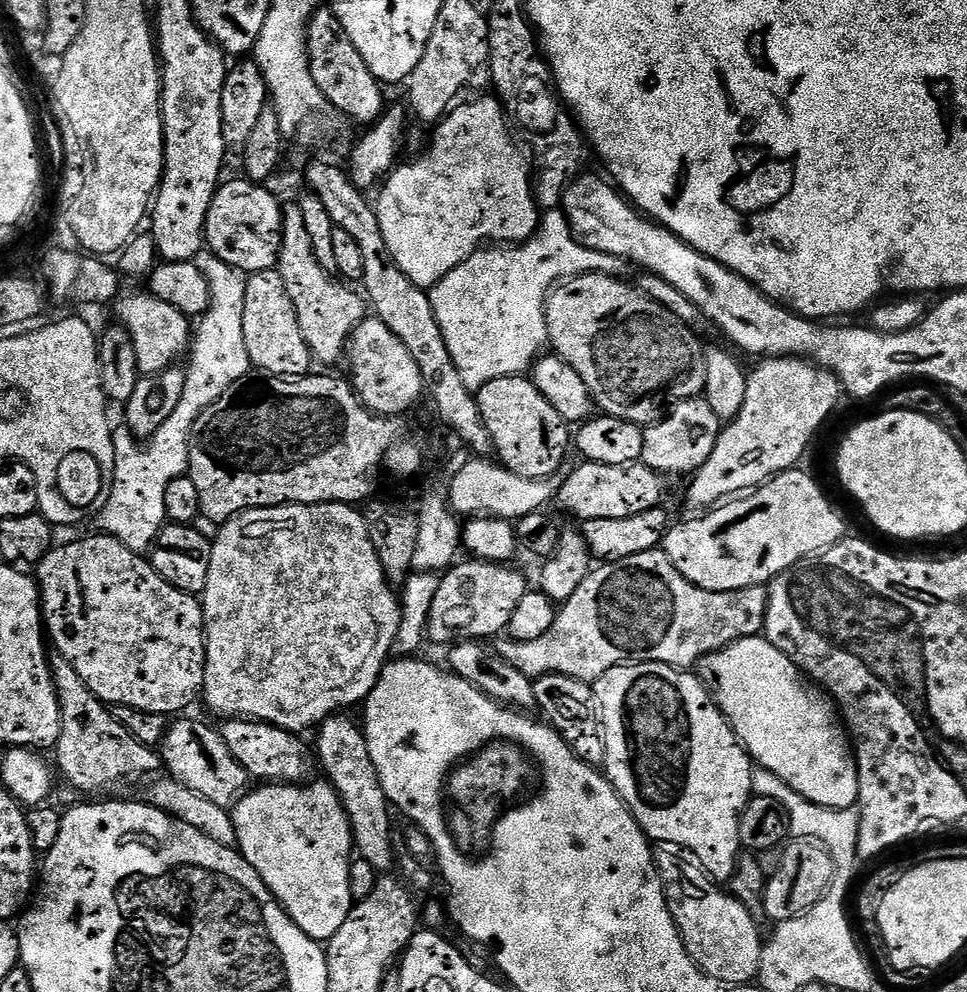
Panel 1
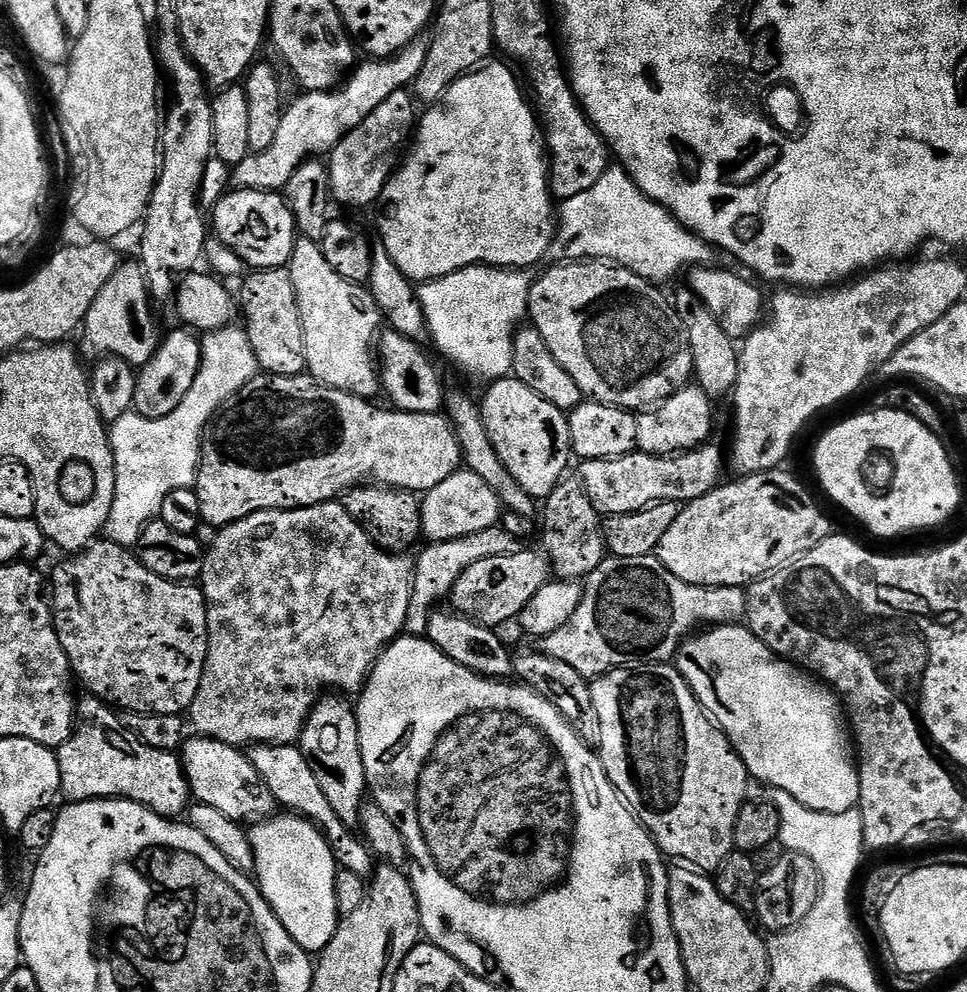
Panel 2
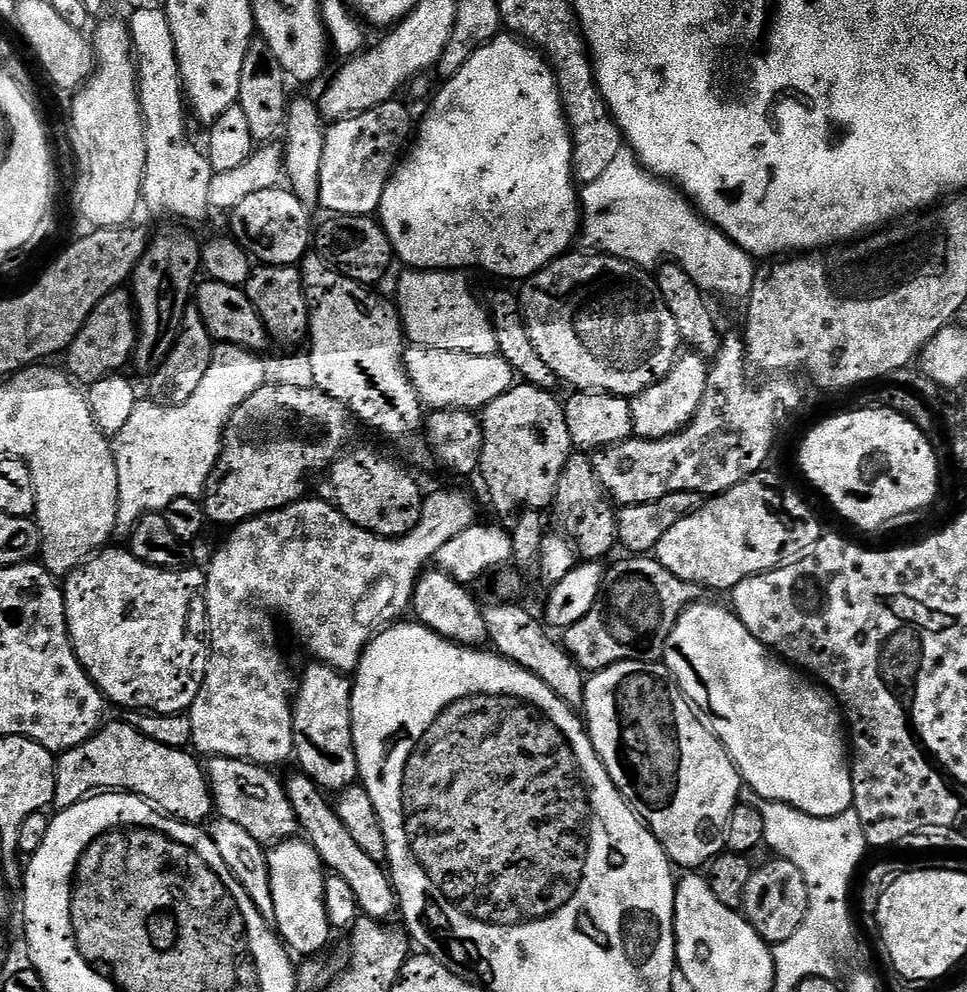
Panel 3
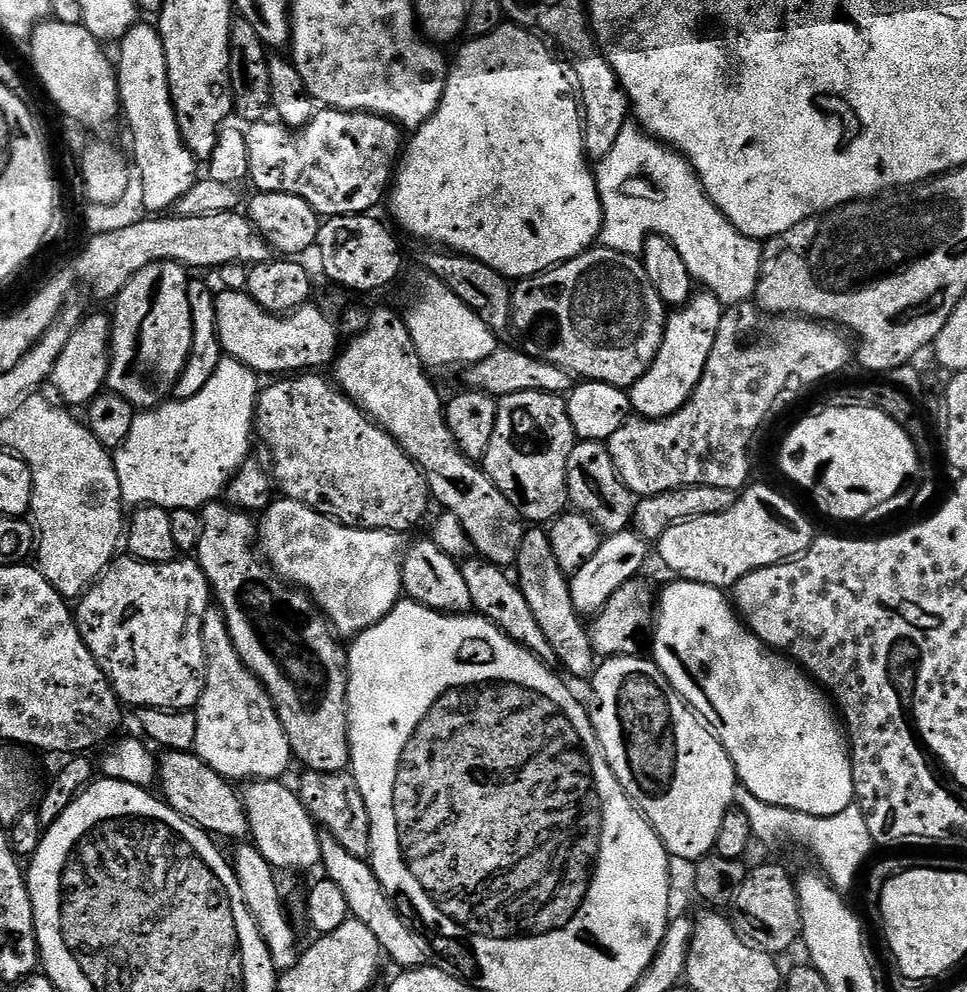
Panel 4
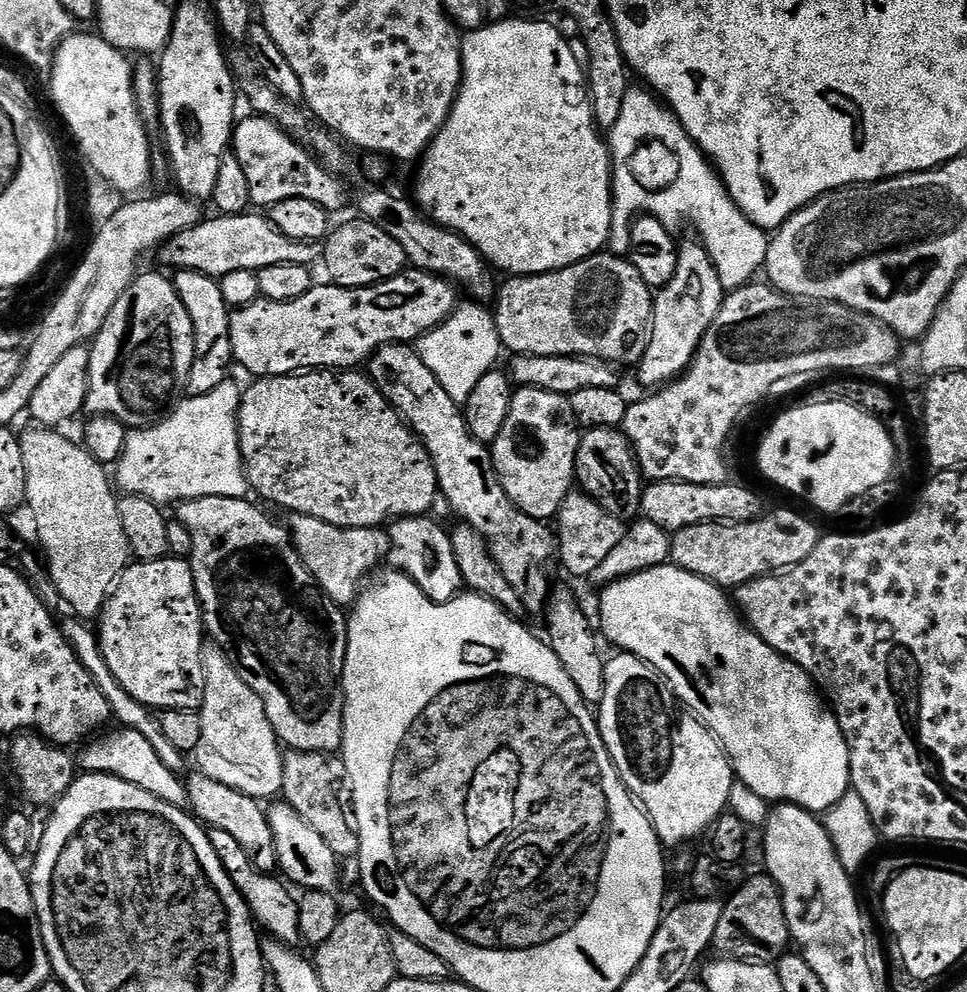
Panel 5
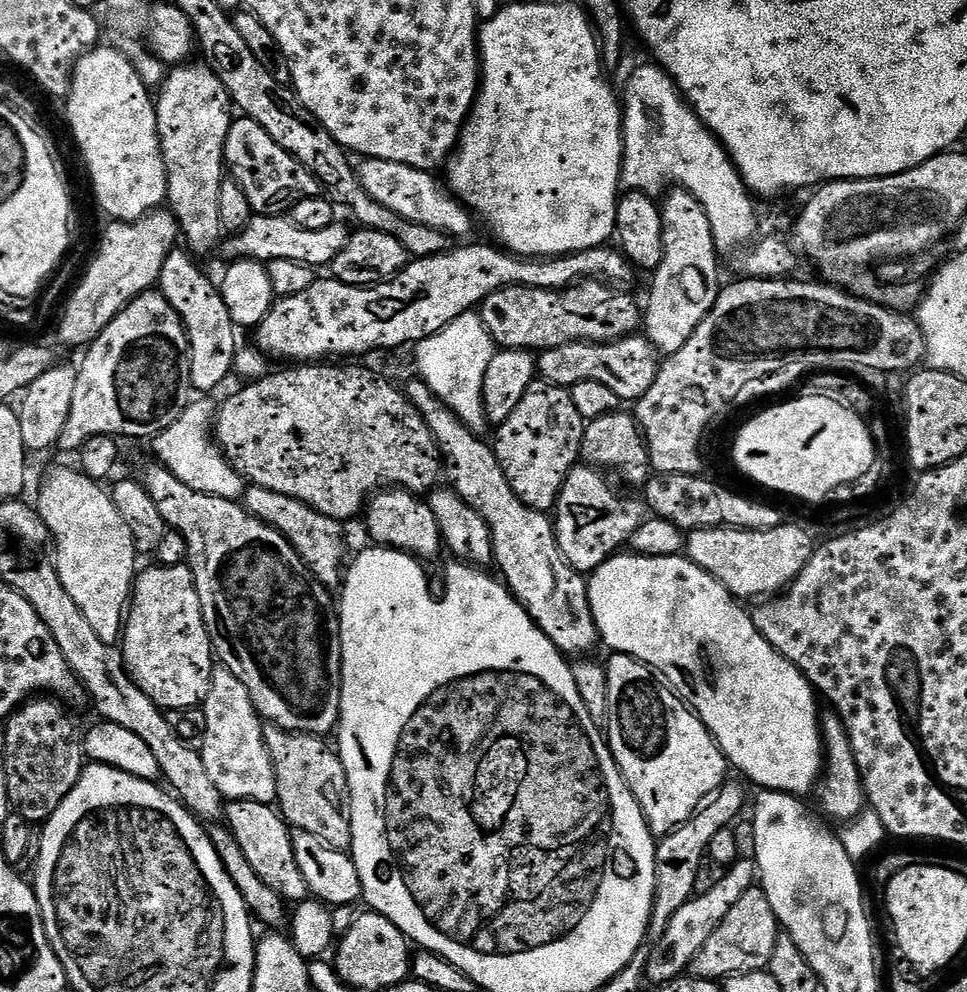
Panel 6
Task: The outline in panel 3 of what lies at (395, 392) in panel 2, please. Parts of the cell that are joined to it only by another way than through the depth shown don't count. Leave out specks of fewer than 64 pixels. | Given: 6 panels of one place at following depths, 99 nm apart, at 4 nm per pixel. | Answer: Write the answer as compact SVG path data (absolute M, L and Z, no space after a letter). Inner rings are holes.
M412 344L404 350L404 369L418 394L425 409L461 408L467 412L483 410L494 398L502 398L506 390L510 390L517 383L518 377L515 369L502 358L499 352L494 354L462 354L458 350L434 350L421 344Z

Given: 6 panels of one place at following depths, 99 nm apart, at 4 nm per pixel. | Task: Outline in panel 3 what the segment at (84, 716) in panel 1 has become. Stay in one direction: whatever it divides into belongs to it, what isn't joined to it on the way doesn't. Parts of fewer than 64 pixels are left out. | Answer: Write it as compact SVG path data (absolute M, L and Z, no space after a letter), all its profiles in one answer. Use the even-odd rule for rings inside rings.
M127 722L105 723L86 742L59 753L56 760L56 789L51 807L63 810L74 806L80 800L99 793L101 790L119 790L142 797L153 808L163 812L166 816L171 816L174 820L183 820L186 824L197 826L203 825L214 812L212 788L208 784L208 773L205 765L199 764L195 758L197 759L191 751L162 746L162 742L154 742L154 738L146 738Z

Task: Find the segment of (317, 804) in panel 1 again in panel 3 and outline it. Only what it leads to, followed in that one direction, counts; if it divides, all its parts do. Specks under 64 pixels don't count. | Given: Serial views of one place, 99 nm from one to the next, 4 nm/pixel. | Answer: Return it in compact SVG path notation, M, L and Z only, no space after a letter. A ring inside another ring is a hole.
M304 838L282 840L268 852L270 894L274 894L274 928L297 957L312 958L328 944L334 929L326 918L324 877L326 869L320 855Z

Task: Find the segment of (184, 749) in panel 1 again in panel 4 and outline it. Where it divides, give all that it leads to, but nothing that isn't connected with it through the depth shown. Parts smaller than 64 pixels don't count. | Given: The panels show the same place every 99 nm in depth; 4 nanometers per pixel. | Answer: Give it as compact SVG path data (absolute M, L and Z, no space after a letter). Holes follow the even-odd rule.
M249 780L243 785L242 799L246 818L248 819L248 831L250 833L251 843L259 848L262 858L270 862L272 868L277 870L310 870L321 863L320 861L320 837L318 825L312 816L302 806L299 795L292 792L280 780Z

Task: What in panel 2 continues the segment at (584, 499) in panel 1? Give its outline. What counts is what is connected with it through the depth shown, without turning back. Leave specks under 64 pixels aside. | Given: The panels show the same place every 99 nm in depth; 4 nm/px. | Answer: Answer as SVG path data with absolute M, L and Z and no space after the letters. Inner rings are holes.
M714 442L700 444L690 452L678 452L675 456L651 456L639 450L620 456L616 460L586 460L579 465L579 479L588 492L590 502L600 512L601 517L618 514L634 514L644 508L661 502L687 502L710 494L721 483L724 468L726 472L726 452Z

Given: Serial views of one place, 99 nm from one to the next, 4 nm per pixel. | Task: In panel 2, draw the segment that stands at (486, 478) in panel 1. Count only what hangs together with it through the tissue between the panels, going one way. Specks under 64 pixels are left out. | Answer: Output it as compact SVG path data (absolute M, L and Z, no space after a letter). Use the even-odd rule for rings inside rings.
M461 470L450 474L446 482L438 482L434 490L423 493L420 517L424 523L423 535L429 541L440 544L497 527L502 520L502 505L498 494L486 486L478 474Z

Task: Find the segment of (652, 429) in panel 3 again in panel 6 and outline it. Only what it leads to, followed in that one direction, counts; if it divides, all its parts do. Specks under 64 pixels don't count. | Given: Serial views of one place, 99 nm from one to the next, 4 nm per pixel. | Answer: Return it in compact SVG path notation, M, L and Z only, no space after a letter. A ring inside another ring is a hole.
M676 186L663 193L660 213L664 253L662 262L651 273L648 305L645 303L642 308L642 332L657 353L669 357L690 342L694 330L720 296L722 279L710 218L706 218L702 202L686 189Z

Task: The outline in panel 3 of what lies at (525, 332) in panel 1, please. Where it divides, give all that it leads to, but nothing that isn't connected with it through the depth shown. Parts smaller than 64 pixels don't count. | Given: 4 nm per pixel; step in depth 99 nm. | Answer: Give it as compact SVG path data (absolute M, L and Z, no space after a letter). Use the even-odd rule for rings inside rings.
M621 150L613 164L594 182L583 185L578 195L582 213L579 235L582 244L584 240L585 249L617 256L645 270L655 269L665 258L671 258L682 266L682 270L686 270L686 274L690 274L690 278L694 278L696 285L706 294L713 297L729 296L732 300L740 301L750 294L756 277L757 261L743 252L731 238L709 224L676 185L653 176L647 168L643 168L630 150ZM404 270L396 284L394 303L412 344L434 350L458 350L462 354L494 354L496 339L492 317L483 303L476 301L472 288L456 270Z

